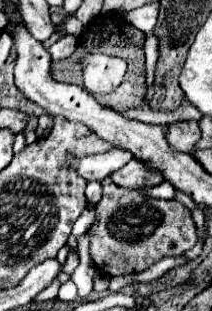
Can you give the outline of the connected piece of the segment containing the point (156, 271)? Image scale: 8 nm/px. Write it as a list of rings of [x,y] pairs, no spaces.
[[[175,256],[175,257],[166,257],[165,259],[161,259],[157,263],[154,263],[149,269],[132,275],[129,275],[129,285],[133,281],[137,282],[150,282],[155,279],[158,279],[166,272],[172,269],[176,269],[180,266],[187,264],[190,260],[185,258],[184,256]]]

